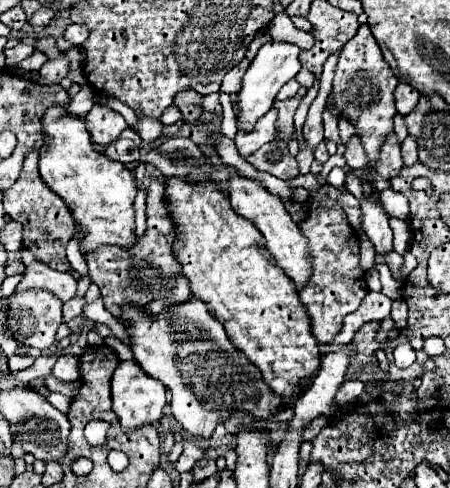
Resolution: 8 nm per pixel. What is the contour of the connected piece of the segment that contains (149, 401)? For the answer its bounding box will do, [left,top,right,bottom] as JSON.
[111,360,165,430]

